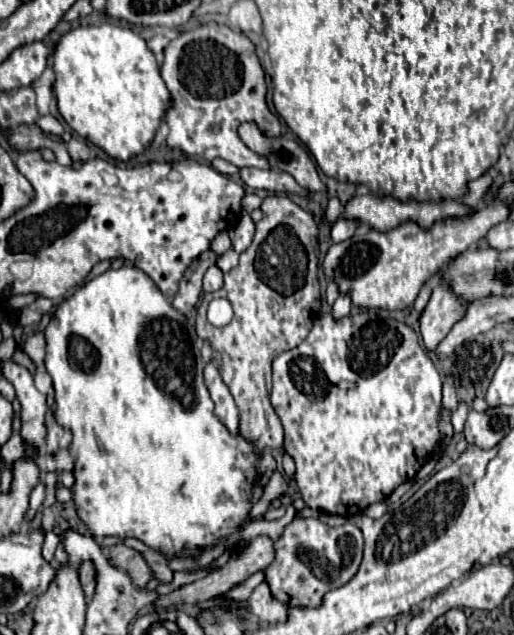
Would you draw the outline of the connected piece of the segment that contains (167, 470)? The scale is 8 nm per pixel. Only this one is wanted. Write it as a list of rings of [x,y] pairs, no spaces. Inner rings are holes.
[[[121,267],[121,269],[109,269],[103,275],[97,275],[95,279],[87,281],[83,287],[75,289],[59,307],[55,309],[49,325],[45,327],[45,341],[47,341],[47,355],[45,355],[45,369],[53,379],[55,387],[55,419],[59,425],[69,427],[73,431],[73,443],[71,453],[75,455],[75,485],[73,485],[73,503],[77,507],[77,513],[81,521],[97,535],[97,537],[137,537],[145,545],[161,551],[167,555],[167,559],[179,557],[179,555],[193,555],[195,549],[211,547],[217,539],[227,537],[235,533],[243,523],[251,509],[251,489],[255,485],[257,473],[255,473],[255,449],[249,441],[245,441],[241,435],[231,435],[221,421],[213,415],[213,401],[209,397],[209,391],[203,383],[203,367],[201,353],[191,343],[193,337],[187,331],[187,319],[181,311],[177,311],[169,299],[155,287],[153,279],[139,271],[137,267]],[[159,483],[181,483],[179,487],[169,487],[177,491],[159,491]]]

